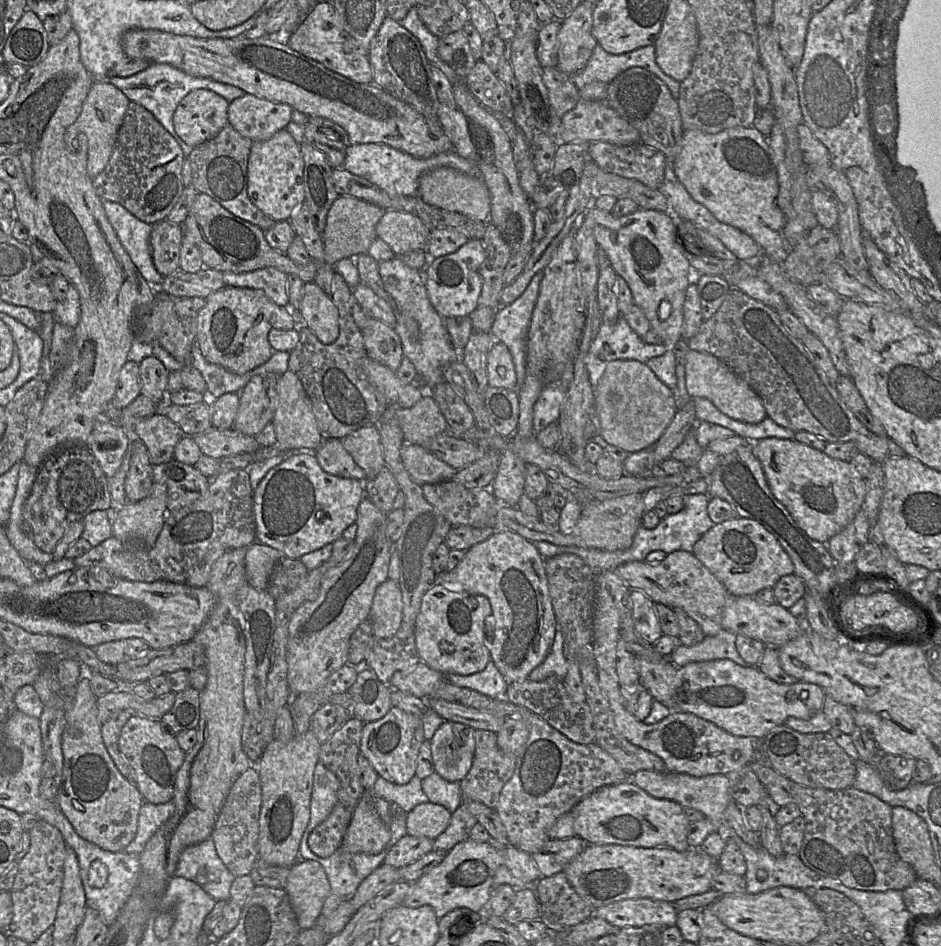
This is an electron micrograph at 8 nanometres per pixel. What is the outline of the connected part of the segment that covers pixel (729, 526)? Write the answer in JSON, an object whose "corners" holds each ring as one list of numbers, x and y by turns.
{"corners":[[738,517,714,524,695,543,692,554,721,582,733,596,754,596,765,588,773,588,778,580,794,573,794,565,773,534,752,519]]}

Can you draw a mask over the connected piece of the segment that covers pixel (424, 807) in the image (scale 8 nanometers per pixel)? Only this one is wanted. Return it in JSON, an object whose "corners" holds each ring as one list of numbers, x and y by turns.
{"corners":[[421,803,406,814,407,834,434,840,446,830,450,820,451,813,444,806]]}

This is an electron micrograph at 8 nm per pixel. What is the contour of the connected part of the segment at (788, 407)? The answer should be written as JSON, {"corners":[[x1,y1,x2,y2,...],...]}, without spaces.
{"corners":[[730,288,717,312,710,319,703,321,698,333,687,341,687,345,689,349,714,355,747,382,760,397,767,415,778,425,794,432,813,433,828,443,853,442,859,452,878,463,906,455,905,451,891,438,876,435,856,418,805,345,790,334,774,309,739,289]]}

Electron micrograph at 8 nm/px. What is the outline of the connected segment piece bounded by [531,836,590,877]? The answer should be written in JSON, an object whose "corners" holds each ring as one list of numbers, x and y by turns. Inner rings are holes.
{"corners":[[577,836,565,839,549,839,536,853,532,854,542,877,563,872,565,866,584,851,590,843]]}

